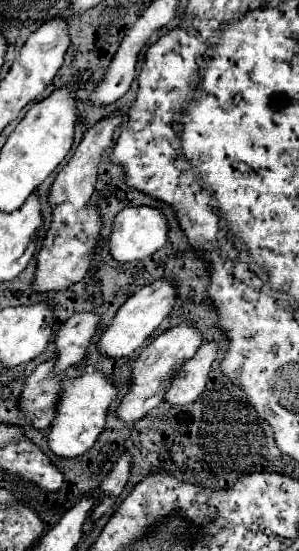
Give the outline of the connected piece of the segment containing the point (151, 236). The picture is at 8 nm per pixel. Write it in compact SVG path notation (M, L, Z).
M129 206L123 208L113 220L113 232L109 236L109 254L121 264L135 262L151 256L165 242L167 242L167 222L163 212L151 206Z

